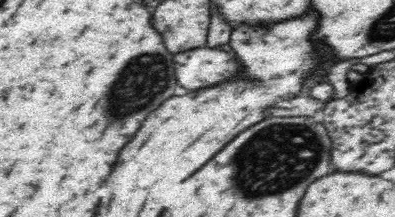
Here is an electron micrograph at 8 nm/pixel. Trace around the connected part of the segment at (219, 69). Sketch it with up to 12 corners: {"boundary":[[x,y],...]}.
{"boundary":[[191,48],[173,54],[179,86],[197,90],[237,70],[231,52]]}

